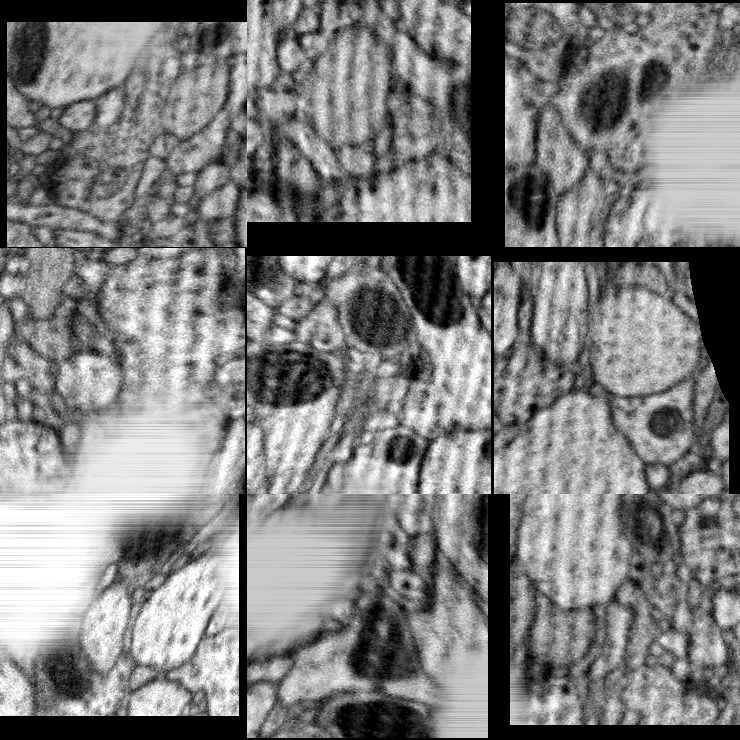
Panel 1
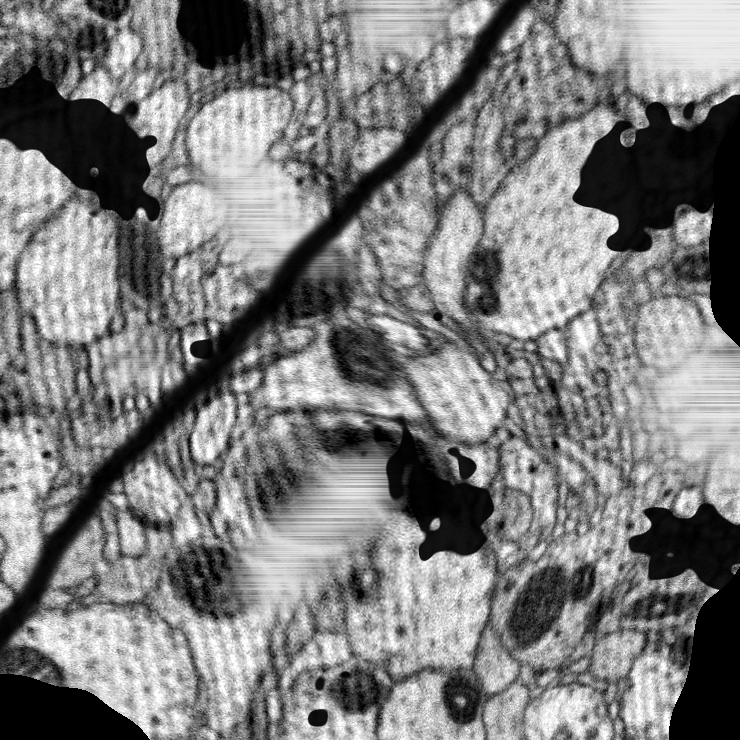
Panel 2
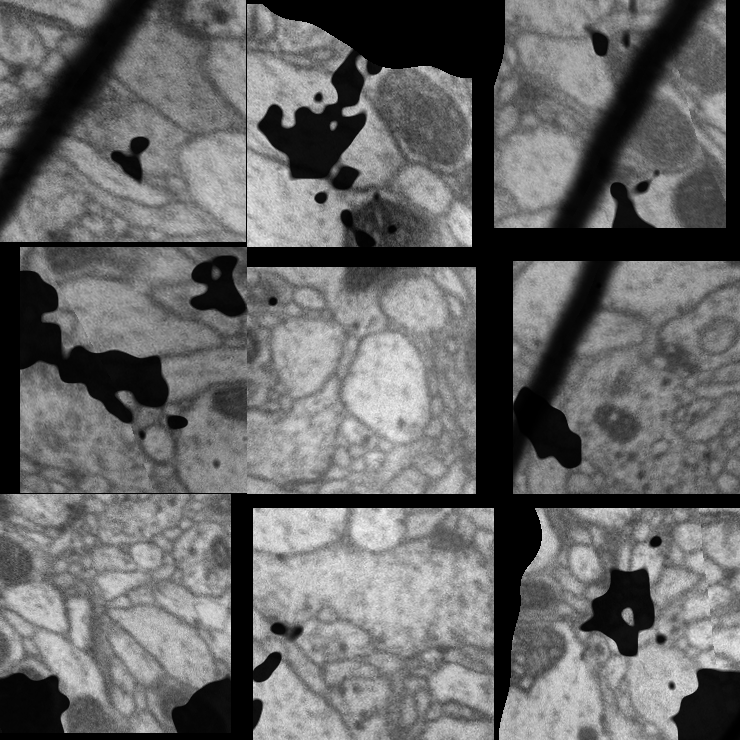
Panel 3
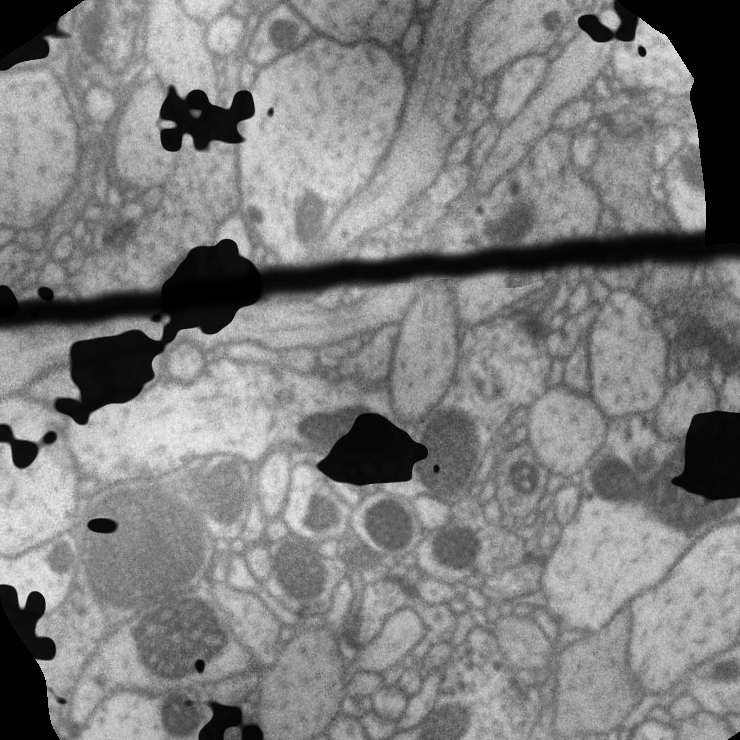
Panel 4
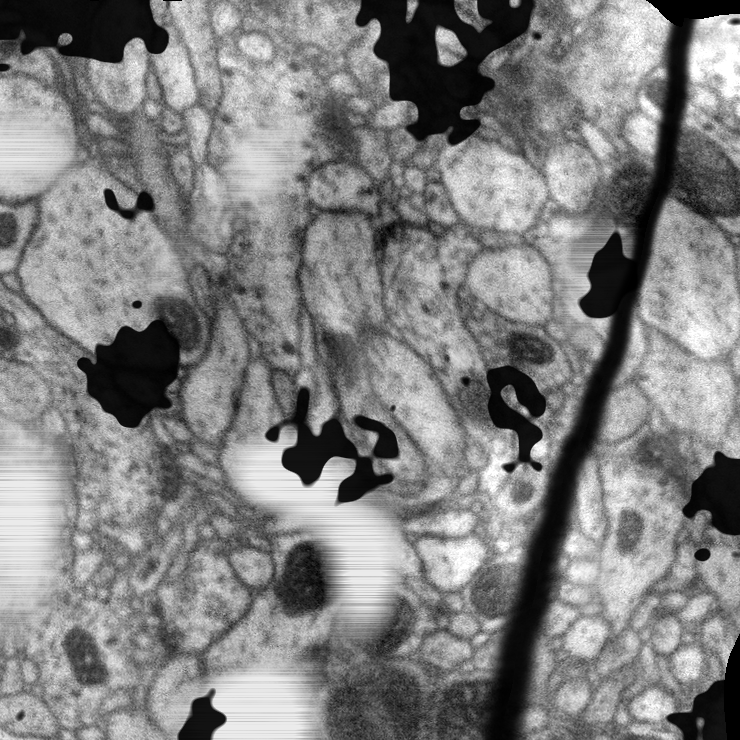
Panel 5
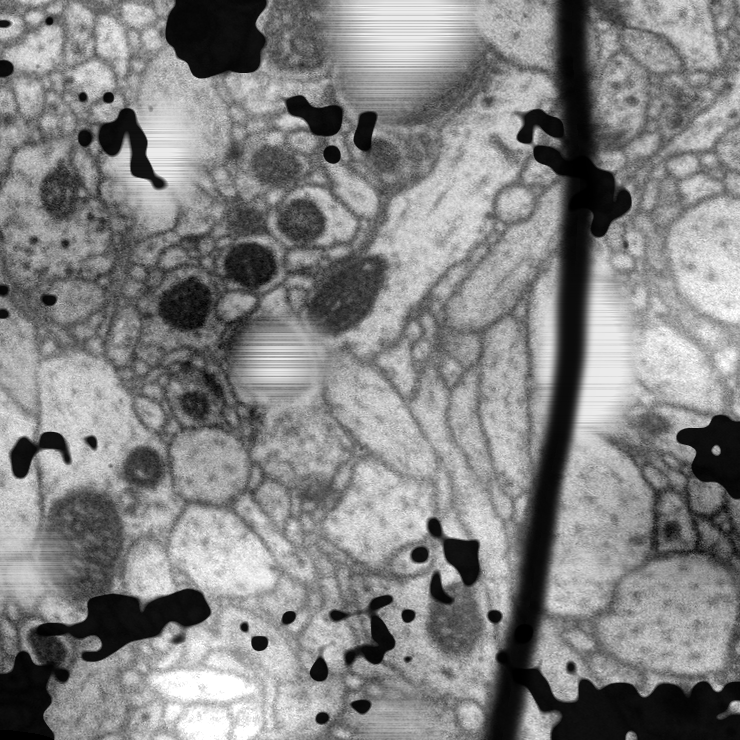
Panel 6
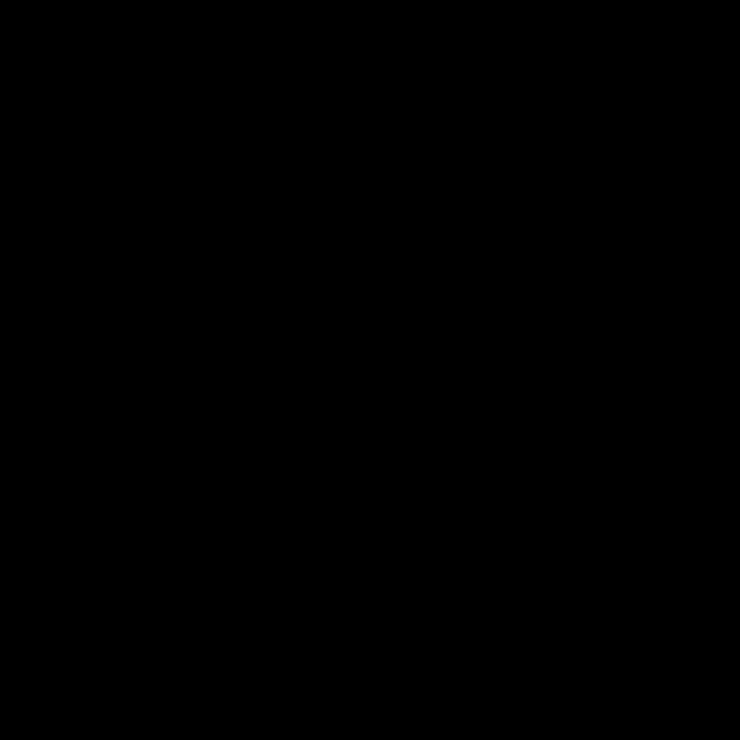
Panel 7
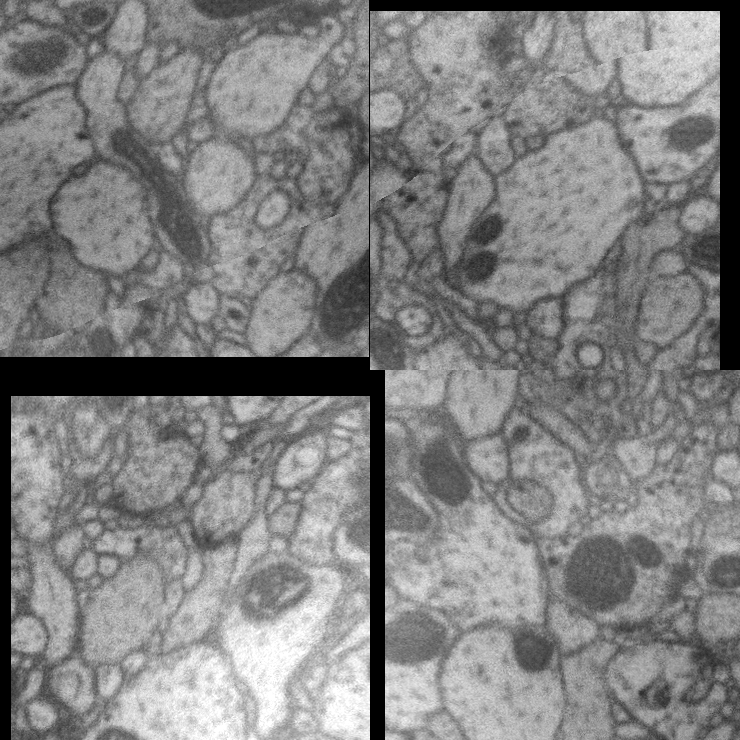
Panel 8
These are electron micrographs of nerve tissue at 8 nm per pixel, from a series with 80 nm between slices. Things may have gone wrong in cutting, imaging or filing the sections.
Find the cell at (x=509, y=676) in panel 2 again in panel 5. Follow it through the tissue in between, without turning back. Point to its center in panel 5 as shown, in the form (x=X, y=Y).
(x=176, y=693)

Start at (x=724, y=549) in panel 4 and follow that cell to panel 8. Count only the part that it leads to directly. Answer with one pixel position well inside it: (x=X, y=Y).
(x=28, y=156)

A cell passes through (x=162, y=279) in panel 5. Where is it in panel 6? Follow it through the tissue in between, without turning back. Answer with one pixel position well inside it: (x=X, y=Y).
(x=570, y=511)

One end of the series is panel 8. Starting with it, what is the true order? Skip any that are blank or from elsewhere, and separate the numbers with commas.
8, 2, 1, 3, 5, 4, 6

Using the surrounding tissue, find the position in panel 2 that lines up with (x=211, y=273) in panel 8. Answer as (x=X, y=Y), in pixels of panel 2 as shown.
(x=205, y=304)

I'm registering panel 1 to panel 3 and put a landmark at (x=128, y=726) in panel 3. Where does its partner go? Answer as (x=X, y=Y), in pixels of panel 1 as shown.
(x=375, y=611)

